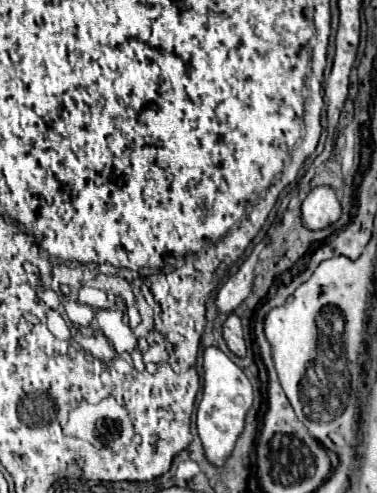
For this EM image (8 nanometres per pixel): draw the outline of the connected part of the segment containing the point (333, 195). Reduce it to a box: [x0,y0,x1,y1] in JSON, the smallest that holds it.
[302,186,342,230]

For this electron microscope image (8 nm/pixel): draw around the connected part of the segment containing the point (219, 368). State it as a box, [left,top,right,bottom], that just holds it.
[196,348,254,468]

